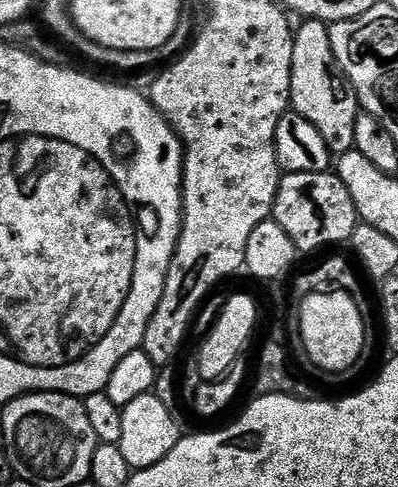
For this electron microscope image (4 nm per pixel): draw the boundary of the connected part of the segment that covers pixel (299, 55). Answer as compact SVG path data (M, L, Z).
M309 18L301 21L300 26L294 30L290 106L295 113L306 116L306 120L310 120L310 124L314 124L318 132L322 132L326 148L333 155L339 156L354 147L354 124L362 107L356 96L356 89L352 87L352 81L344 74L344 69L334 56L328 28L329 23Z

